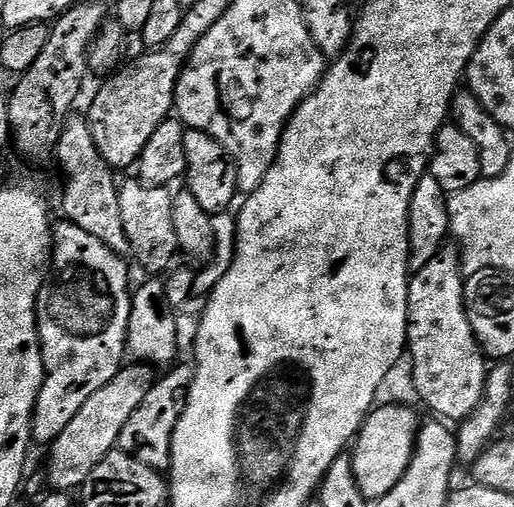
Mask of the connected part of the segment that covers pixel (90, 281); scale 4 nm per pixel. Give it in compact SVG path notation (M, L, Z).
M65 220L59 222L59 226L57 223L52 230L49 277L42 285L38 297L38 335L46 379L36 400L32 438L35 443L43 442L43 444L54 442L56 436L60 436L64 428L68 428L68 423L75 418L76 412L80 412L80 408L84 408L84 403L99 388L104 388L104 384L108 384L117 376L128 354L126 333L132 285L130 286L130 270L126 267L127 259L112 252L106 244L100 244L100 240L84 232L84 228Z

